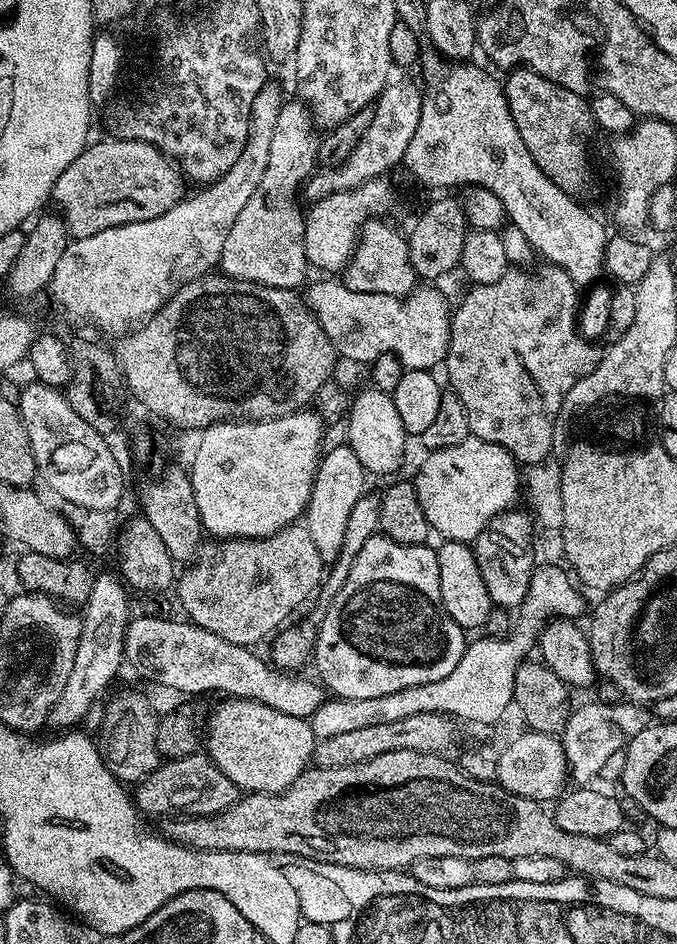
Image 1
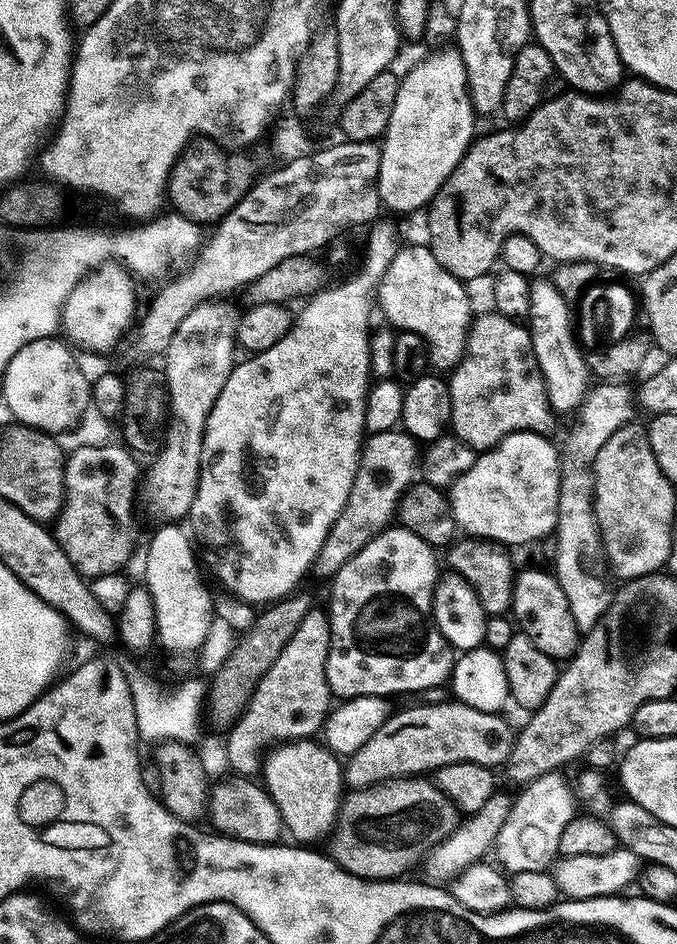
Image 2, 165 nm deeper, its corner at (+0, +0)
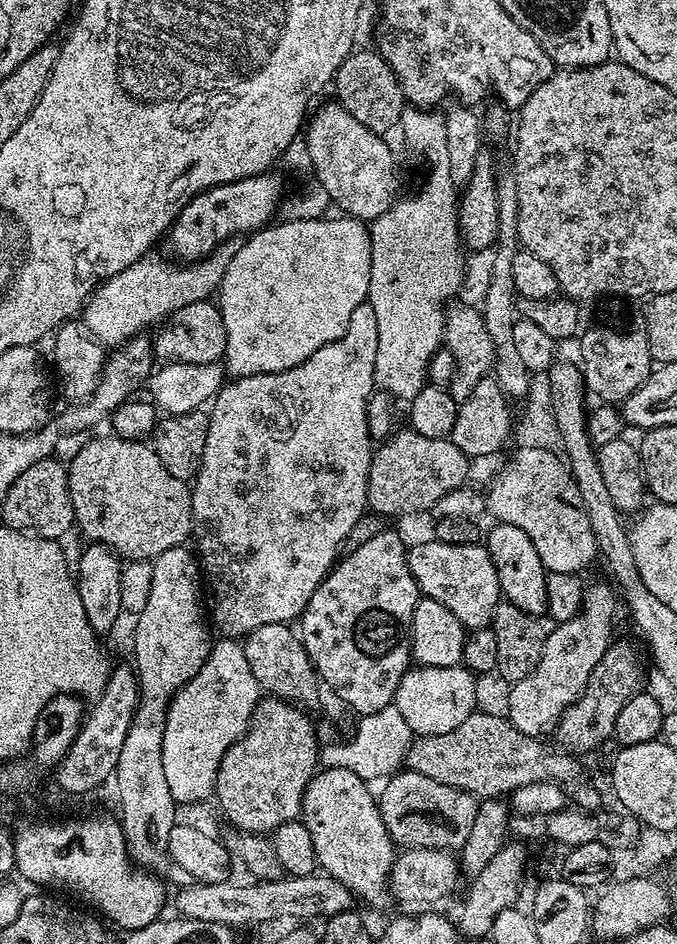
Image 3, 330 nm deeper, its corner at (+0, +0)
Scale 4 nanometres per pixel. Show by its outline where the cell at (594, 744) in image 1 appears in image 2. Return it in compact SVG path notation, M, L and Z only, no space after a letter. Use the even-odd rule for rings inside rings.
M560 770L547 772L523 785L517 791L520 793L515 793L510 814L506 814L506 822L502 822L502 830L498 830L494 845L495 863L505 873L545 871L557 859L560 851L558 838L562 838L562 830L566 830L578 812L573 785L564 774Z

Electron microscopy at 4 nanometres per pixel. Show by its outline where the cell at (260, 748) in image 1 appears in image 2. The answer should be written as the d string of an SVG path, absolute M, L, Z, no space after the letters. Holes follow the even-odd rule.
M312 738L281 742L275 745L262 760L262 777L264 776L262 786L270 794L274 806L278 806L278 814L282 814L287 835L292 835L293 841L304 846L315 845L315 840L323 841L336 827L336 817L340 814L342 797L346 792L341 757L325 747L323 743L315 744L316 742Z

